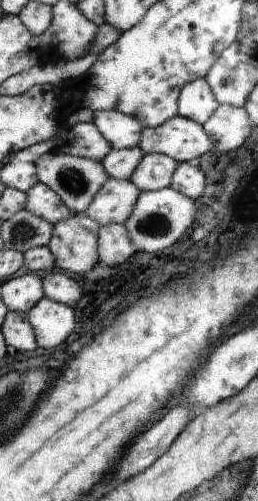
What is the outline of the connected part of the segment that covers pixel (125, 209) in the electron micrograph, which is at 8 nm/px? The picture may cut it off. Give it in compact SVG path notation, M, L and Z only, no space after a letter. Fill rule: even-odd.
M111 178L87 214L102 226L127 224L135 214L141 189L132 180Z

